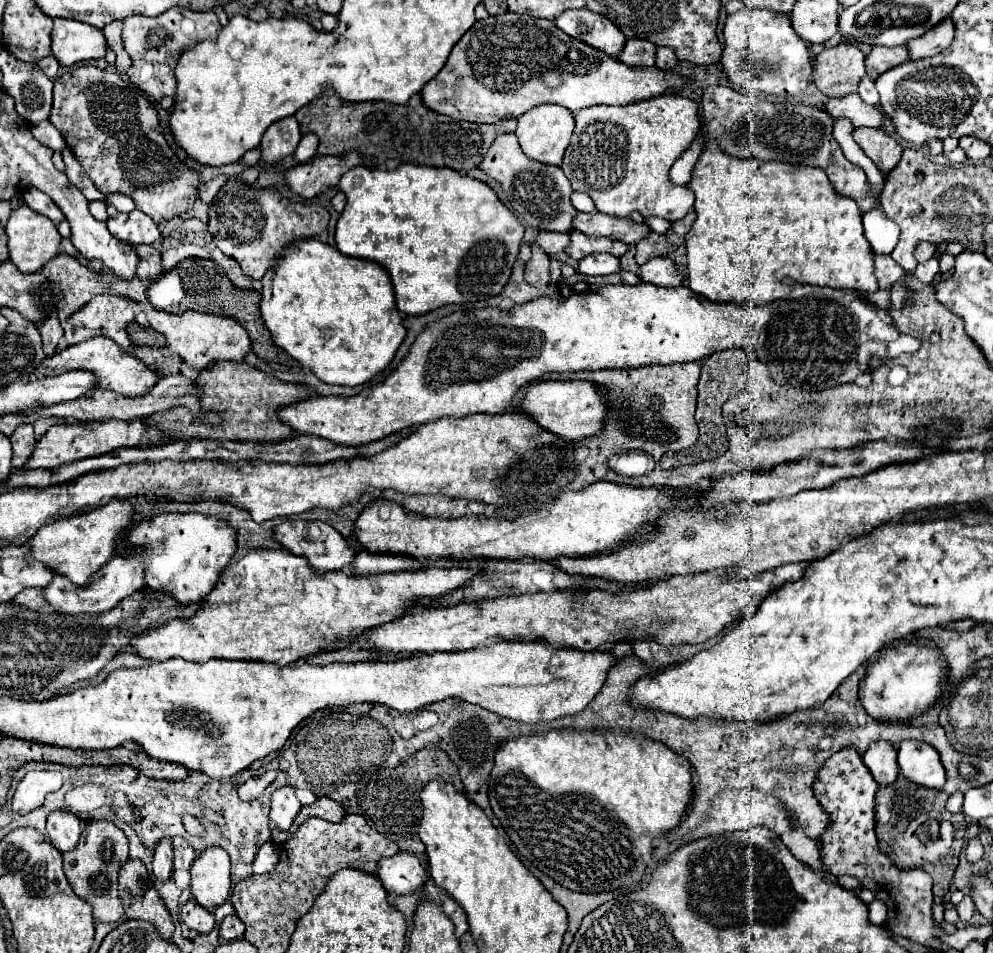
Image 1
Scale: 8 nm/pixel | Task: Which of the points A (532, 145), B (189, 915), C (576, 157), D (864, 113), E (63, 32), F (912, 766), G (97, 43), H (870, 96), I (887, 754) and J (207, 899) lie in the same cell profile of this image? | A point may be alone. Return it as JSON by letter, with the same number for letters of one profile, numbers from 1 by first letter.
{"A":1,"B":2,"C":3,"D":4,"E":5,"F":6,"G":5,"H":7,"I":8,"J":9}

